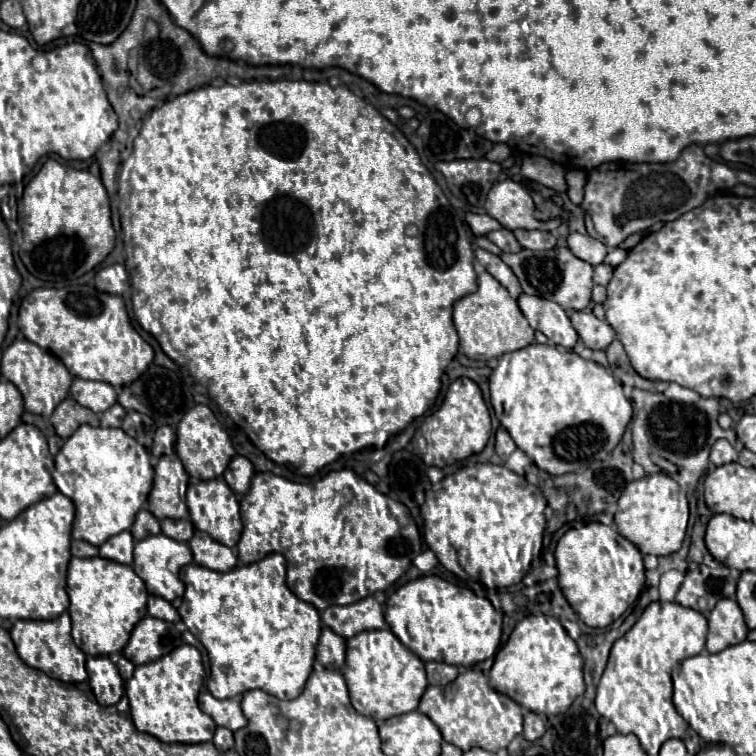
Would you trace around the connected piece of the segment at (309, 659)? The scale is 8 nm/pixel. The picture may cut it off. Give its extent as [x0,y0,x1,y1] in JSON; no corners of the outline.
[179,554,321,700]

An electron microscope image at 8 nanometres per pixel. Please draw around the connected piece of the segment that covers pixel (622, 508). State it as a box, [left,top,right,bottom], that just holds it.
[615,472,689,556]

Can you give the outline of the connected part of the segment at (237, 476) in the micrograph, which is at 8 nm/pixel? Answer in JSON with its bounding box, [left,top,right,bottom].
[223,456,255,494]

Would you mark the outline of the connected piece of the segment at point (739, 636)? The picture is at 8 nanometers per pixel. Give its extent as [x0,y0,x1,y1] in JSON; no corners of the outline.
[707,598,747,652]

